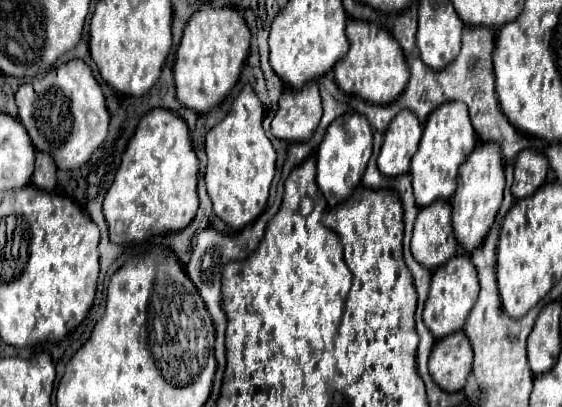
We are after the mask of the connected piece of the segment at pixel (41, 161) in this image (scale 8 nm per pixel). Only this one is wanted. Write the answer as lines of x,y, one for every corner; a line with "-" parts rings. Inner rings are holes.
37,152
37,156
35,156
35,174
33,174
31,184
35,188
43,188
47,192
53,192
55,186
57,186
55,174
57,174
57,168
55,168
55,162
51,160
51,156

